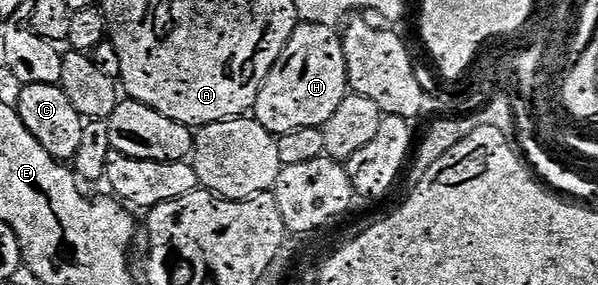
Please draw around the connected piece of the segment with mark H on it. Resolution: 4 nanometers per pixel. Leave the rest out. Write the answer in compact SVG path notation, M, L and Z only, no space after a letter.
M301 21L290 36L286 48L280 59L274 64L270 76L264 81L263 88L256 98L254 117L270 133L277 136L286 132L298 132L298 128L323 127L338 112L342 100L348 97L348 65L344 55L344 40L339 33L330 26Z

